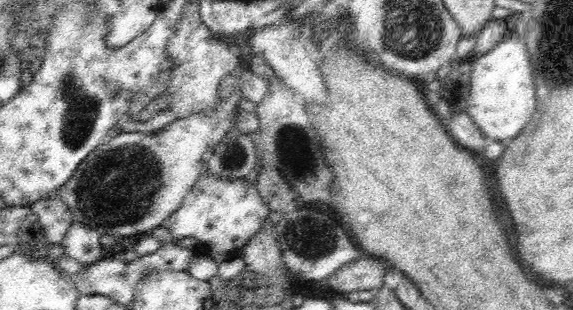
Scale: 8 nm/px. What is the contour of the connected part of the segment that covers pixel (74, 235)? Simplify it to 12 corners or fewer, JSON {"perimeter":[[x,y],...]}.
{"perimeter":[[74,221],[62,242],[64,256],[83,265],[106,255],[99,233]]}

